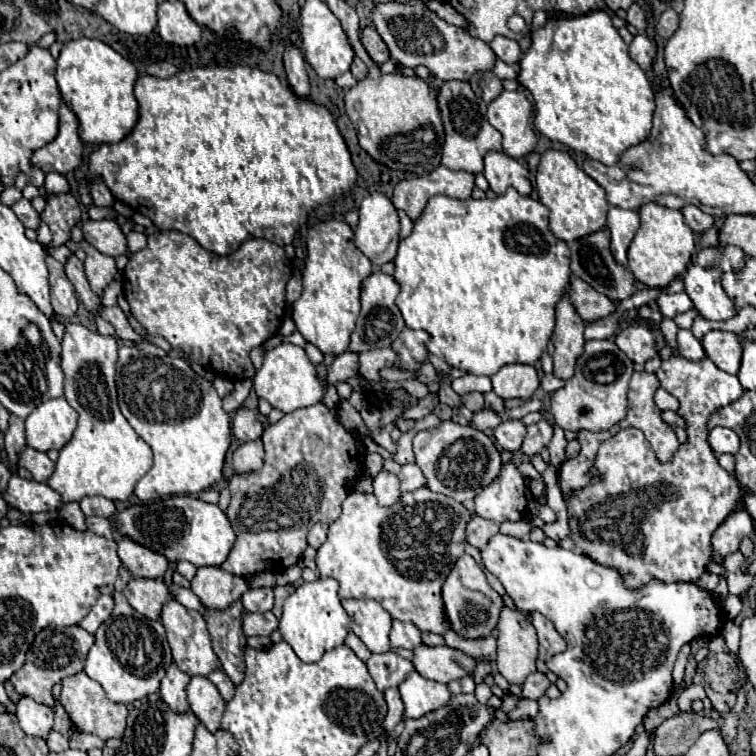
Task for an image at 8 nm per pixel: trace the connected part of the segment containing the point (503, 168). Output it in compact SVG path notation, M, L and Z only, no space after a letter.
M490 152L484 158L484 166L484 176L496 194L504 194L510 186L516 188L520 196L528 196L532 192L530 172L518 160L502 152Z

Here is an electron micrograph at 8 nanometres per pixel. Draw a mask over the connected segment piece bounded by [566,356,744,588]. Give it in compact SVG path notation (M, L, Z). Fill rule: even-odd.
M670 356L670 360L664 360L656 376L660 380L660 386L680 400L678 412L688 420L688 442L678 448L672 462L660 464L650 442L644 442L644 434L636 428L624 428L606 440L598 450L594 466L598 468L602 480L578 490L578 494L572 498L566 498L570 536L574 538L576 546L594 562L616 568L630 588L640 588L654 578L668 584L696 582L698 576L706 570L706 564L710 560L716 560L710 548L714 530L742 504L738 482L718 464L716 454L708 444L706 430L706 420L712 412L736 402L744 394L738 376L720 370L708 358L690 362L682 356Z

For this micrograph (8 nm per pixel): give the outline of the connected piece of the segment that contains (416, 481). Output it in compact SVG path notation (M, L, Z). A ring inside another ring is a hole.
M416 464L402 466L398 478L400 478L400 484L402 484L404 492L412 492L412 490L418 490L418 488L426 486L426 478L424 478L422 470Z

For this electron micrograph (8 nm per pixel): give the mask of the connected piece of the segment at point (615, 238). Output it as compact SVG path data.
M612 206L608 210L608 230L612 236L612 254L620 264L626 264L628 246L640 226L640 216L636 210L624 210Z

